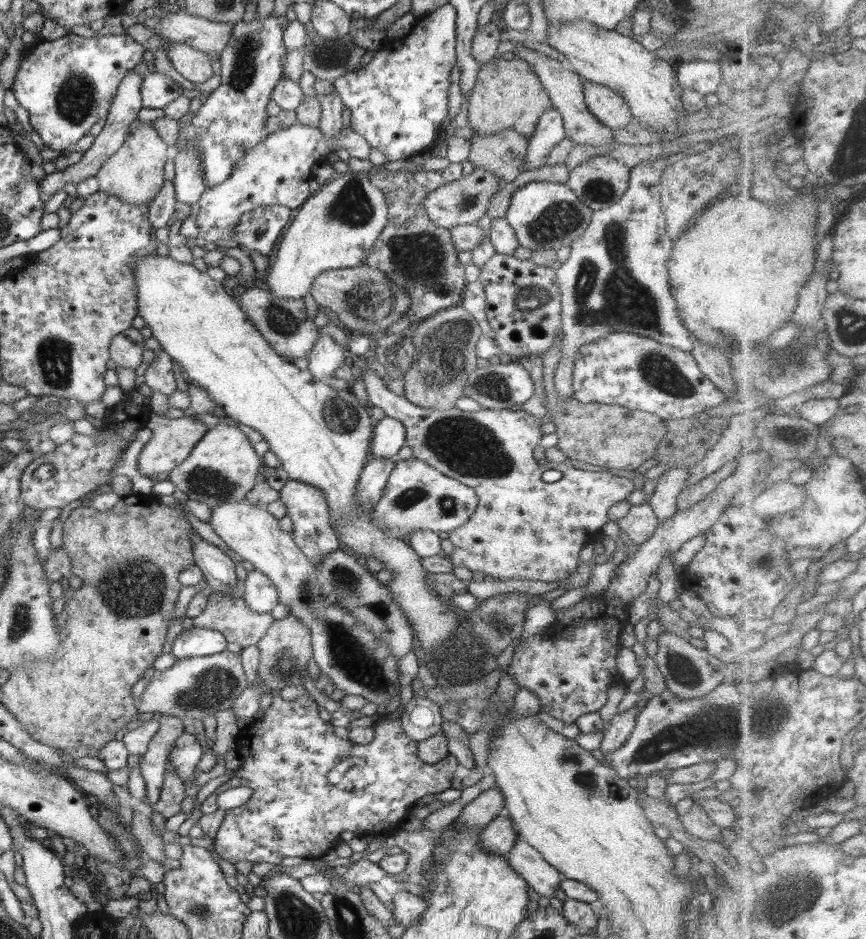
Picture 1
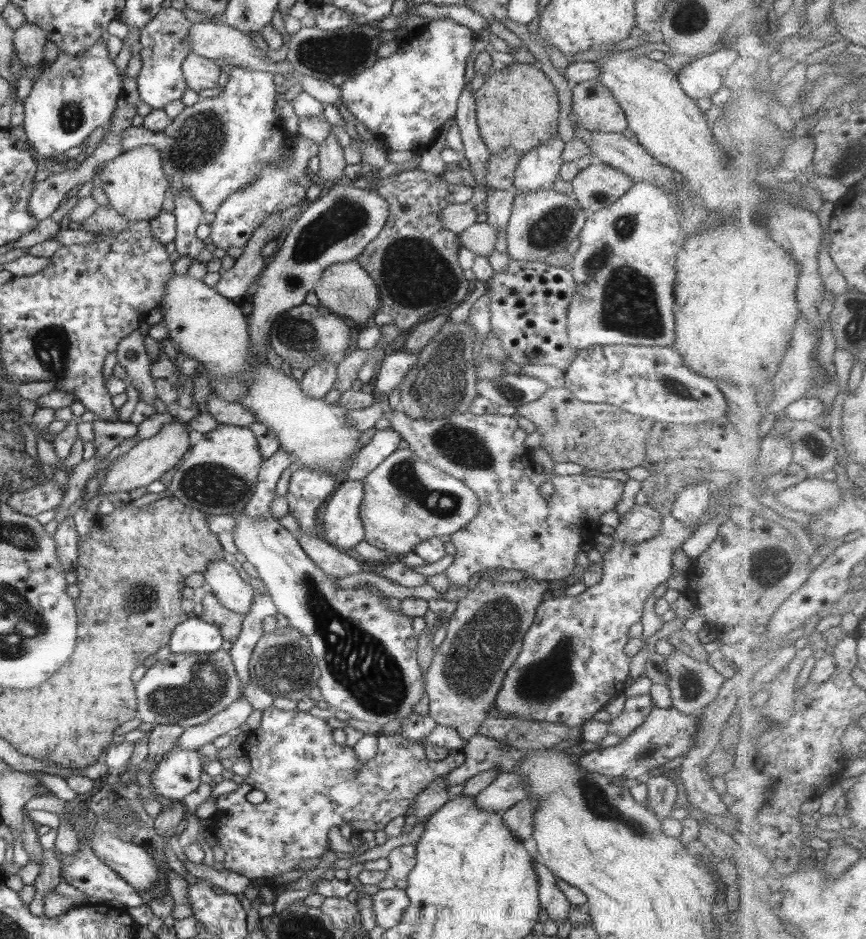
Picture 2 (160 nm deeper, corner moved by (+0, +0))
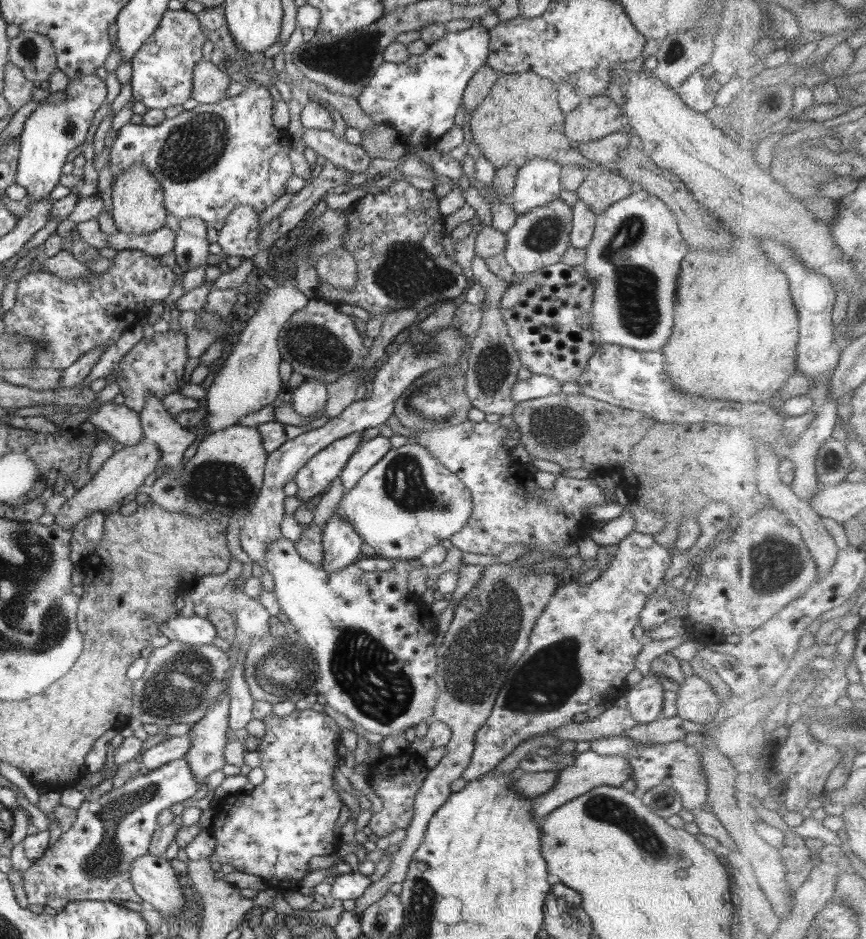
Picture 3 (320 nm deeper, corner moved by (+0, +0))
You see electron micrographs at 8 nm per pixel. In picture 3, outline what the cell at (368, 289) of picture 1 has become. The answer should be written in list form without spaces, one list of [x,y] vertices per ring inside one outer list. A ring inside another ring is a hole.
[[[336,248],[334,252],[320,256],[315,270],[324,285],[344,292],[350,292],[358,280],[358,264],[347,248]]]

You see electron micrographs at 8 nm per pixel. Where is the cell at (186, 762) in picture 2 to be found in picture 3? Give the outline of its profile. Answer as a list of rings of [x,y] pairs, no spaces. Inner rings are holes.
[[[183,757],[146,775],[135,774],[123,787],[85,800],[75,811],[74,824],[64,829],[58,842],[22,873],[29,904],[46,906],[52,898],[142,903],[131,881],[130,865],[149,853],[152,833],[159,827],[157,815],[173,804],[185,802],[200,787],[188,767],[188,760]]]

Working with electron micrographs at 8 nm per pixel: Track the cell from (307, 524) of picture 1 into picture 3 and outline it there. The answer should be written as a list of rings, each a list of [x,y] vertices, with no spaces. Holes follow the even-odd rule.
[[[361,433],[349,434],[335,440],[300,468],[293,481],[298,485],[296,496],[299,496],[302,506],[316,494],[326,492],[332,480],[339,478],[348,459],[362,442],[364,439]]]

